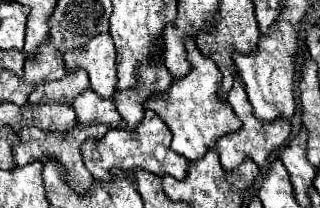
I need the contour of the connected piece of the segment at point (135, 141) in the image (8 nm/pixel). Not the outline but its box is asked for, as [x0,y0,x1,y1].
[81,109,189,181]

